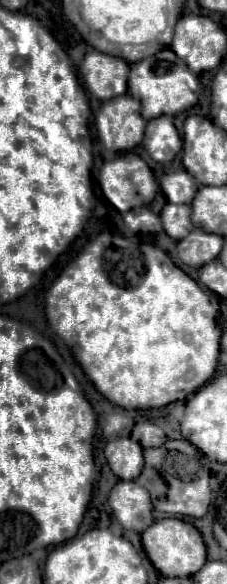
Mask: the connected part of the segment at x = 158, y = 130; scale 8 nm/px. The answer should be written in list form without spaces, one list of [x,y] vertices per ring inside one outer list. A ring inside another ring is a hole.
[[[169,115],[151,119],[147,123],[143,139],[144,149],[153,161],[165,163],[171,161],[181,149],[181,137]]]

